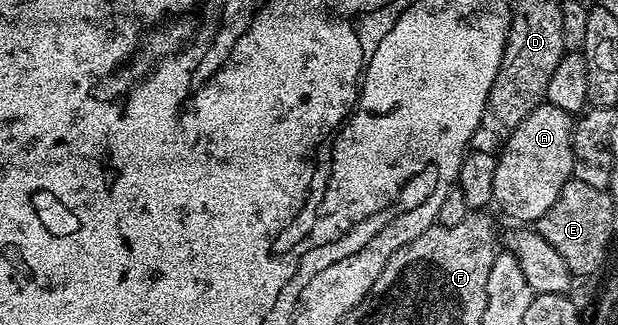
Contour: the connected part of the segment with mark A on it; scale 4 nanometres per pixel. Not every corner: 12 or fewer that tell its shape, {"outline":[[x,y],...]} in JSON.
{"outline":[[542,103],[496,154],[496,208],[535,223],[573,177],[570,114]]}

